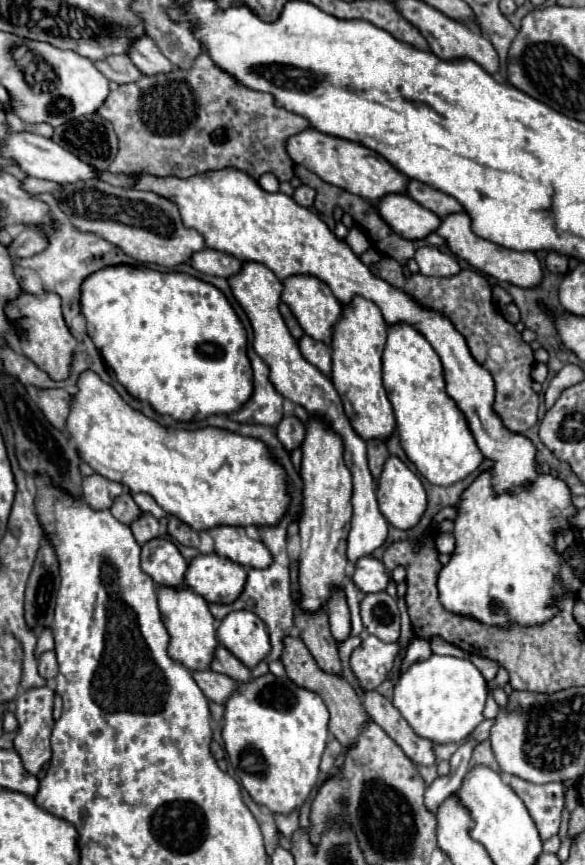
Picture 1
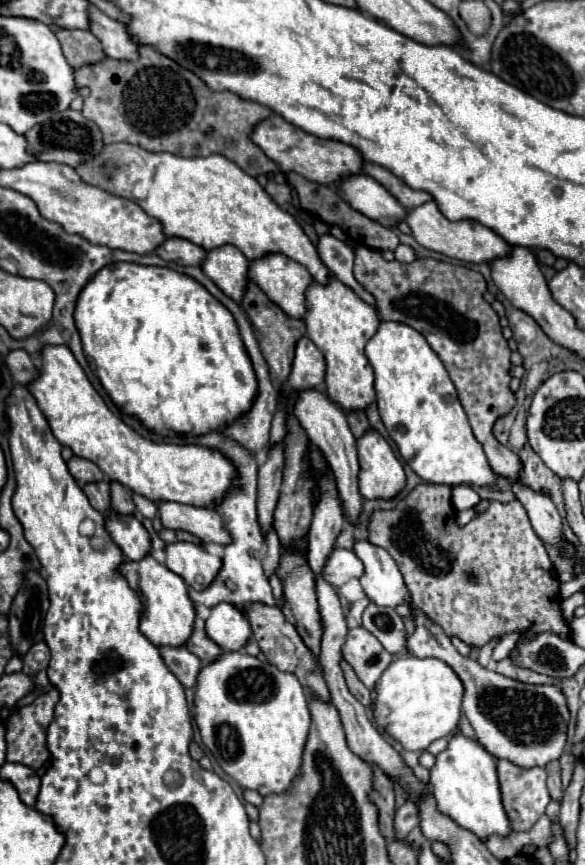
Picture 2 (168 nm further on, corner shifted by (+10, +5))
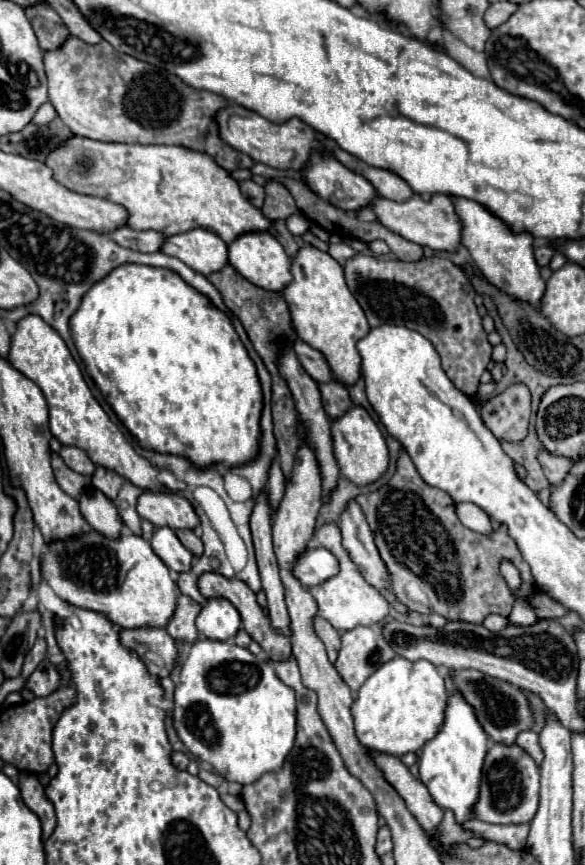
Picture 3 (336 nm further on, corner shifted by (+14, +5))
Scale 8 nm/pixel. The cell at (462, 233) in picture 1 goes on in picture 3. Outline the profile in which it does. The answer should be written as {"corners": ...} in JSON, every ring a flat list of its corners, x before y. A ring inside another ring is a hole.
{"corners":[[413,194,413,198,409,202,393,202,387,198,379,198,375,200,375,204,371,206,375,210,375,214,379,216,379,222,393,230,395,234,403,236,405,240,411,240,419,246,427,246,431,250,441,250,441,252,457,252,457,248,461,246,461,232,463,232,463,222,459,218,459,214,455,212,455,204,451,202,451,198,439,194,433,196,429,202,425,202,419,194]]}

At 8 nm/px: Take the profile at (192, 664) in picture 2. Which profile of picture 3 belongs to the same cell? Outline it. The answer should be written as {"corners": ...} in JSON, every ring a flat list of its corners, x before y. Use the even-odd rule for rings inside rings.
{"corners":[[121,630,121,642,135,650,147,664,147,670,159,678,171,676,177,666,177,646,165,630]]}

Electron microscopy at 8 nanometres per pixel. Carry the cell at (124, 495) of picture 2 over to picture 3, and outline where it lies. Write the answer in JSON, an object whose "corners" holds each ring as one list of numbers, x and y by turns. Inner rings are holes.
{"corners":[[97,468,95,474,93,474,93,482,91,484,93,484,93,488,101,490,109,500,115,500,119,490,121,490,121,486,125,484,125,478,115,474,115,472,111,472,111,470,107,470,107,468]]}

